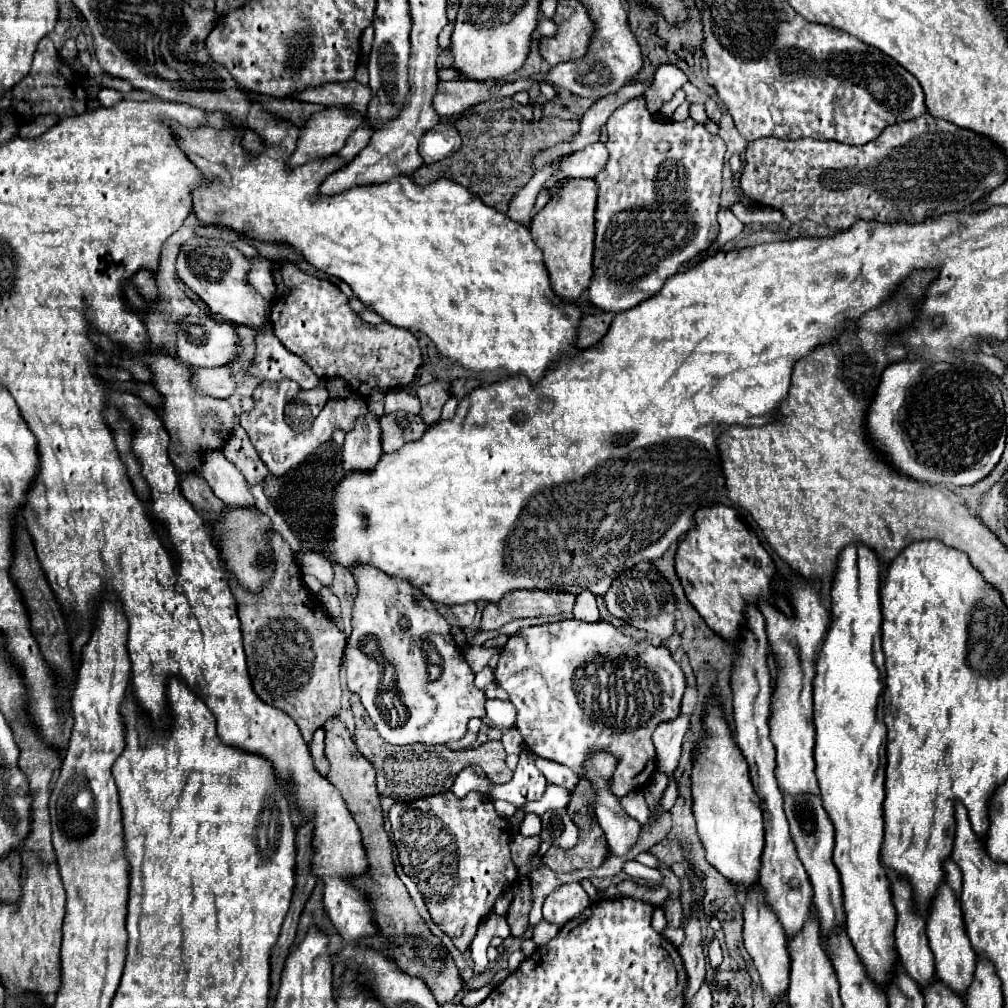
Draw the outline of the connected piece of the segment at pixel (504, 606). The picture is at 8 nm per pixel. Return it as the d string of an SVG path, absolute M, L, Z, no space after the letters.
M514 590L508 592L500 602L486 604L482 612L482 630L498 630L508 620L570 614L576 604L576 596L554 590Z

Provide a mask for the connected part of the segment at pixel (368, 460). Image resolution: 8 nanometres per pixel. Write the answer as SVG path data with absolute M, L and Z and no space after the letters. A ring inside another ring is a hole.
M368 412L366 416L358 418L354 430L346 434L342 452L344 474L350 474L352 470L372 472L380 456L380 426L378 420Z

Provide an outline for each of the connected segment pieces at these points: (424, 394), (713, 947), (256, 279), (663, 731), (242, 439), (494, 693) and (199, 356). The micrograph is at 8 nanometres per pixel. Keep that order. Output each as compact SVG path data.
M444 380L430 382L424 386L418 386L416 396L422 402L422 418L428 426L434 426L440 420L440 412L444 402L450 398L450 384Z
M716 938L708 946L708 960L710 960L710 968L712 970L716 970L722 964L722 950L720 950L720 944L718 944Z
M254 258L252 260L252 270L248 274L248 280L266 300L272 300L276 286L274 286L274 278L272 278L268 268L270 268L270 260Z
M678 716L672 722L664 722L654 730L654 746L656 746L656 760L658 770L670 776L680 760L680 746L682 738L690 726L688 716Z
M242 430L242 436L232 436L224 444L224 456L244 474L250 486L262 482L270 472L256 454L256 448L252 446L248 434Z
M490 682L484 686L484 694L490 700L508 700L508 694L504 690L500 690L500 686L496 682Z
M182 322L176 340L176 356L194 368L226 366L240 356L234 324L222 322L222 326L216 328L194 328L194 324Z

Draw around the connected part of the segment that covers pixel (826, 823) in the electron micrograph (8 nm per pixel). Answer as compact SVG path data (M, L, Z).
M784 794L784 810L790 824L790 834L798 850L798 858L804 864L812 888L814 888L814 906L816 914L820 918L822 934L826 930L830 932L834 926L840 926L844 922L844 906L842 906L842 884L840 884L840 872L836 870L832 862L832 850L834 850L834 826L828 818L828 812L822 806L822 798L816 794Z

